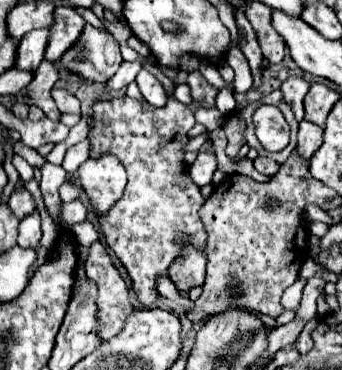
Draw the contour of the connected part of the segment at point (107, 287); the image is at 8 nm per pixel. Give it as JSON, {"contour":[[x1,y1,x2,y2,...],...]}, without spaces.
{"contour":[[99,241,91,245,85,273,99,285,99,317,103,325,99,331,103,333,103,339,111,339,123,329,125,319,135,311,131,291]]}

